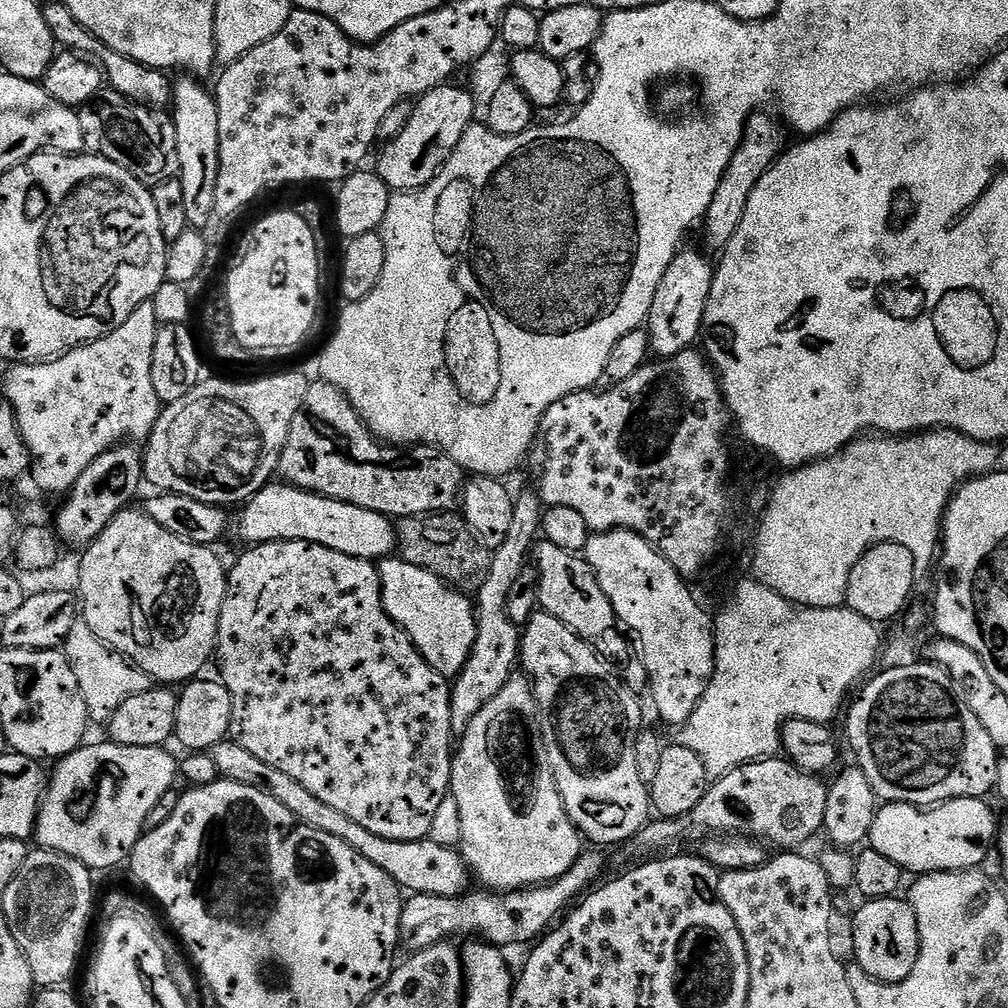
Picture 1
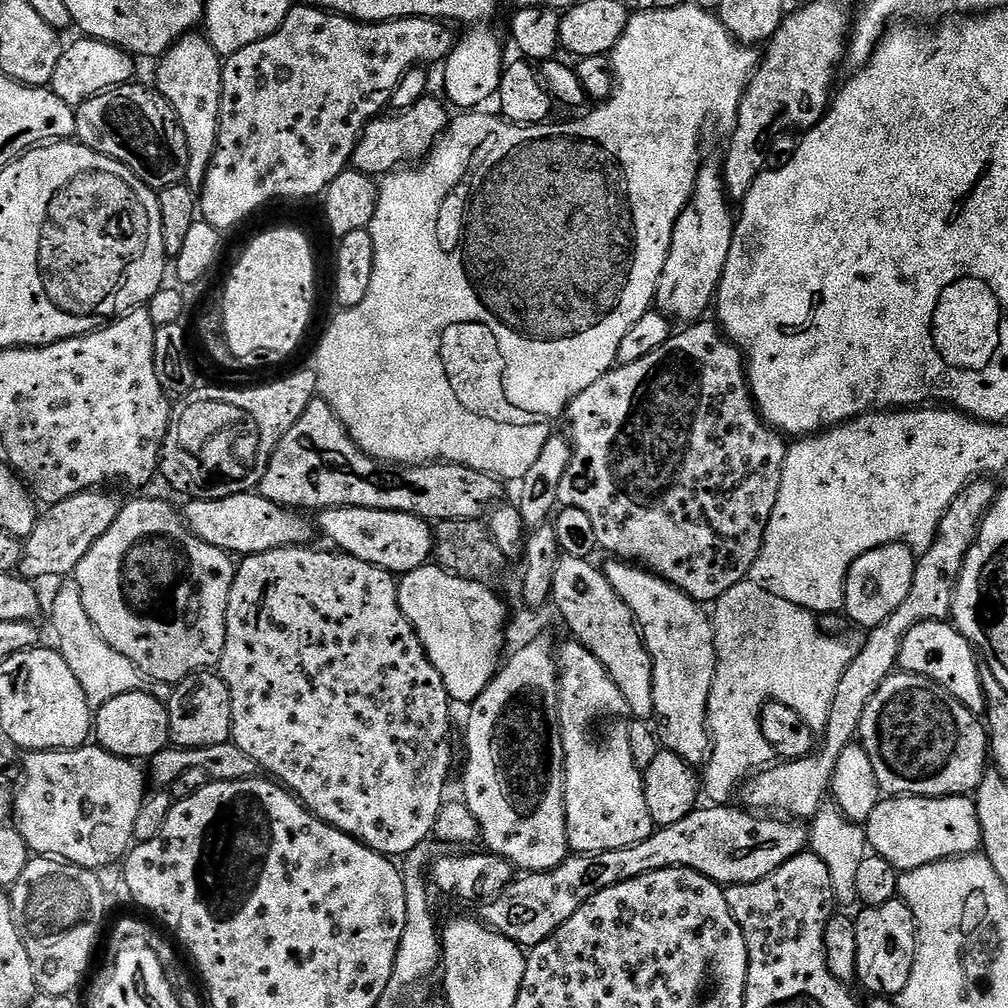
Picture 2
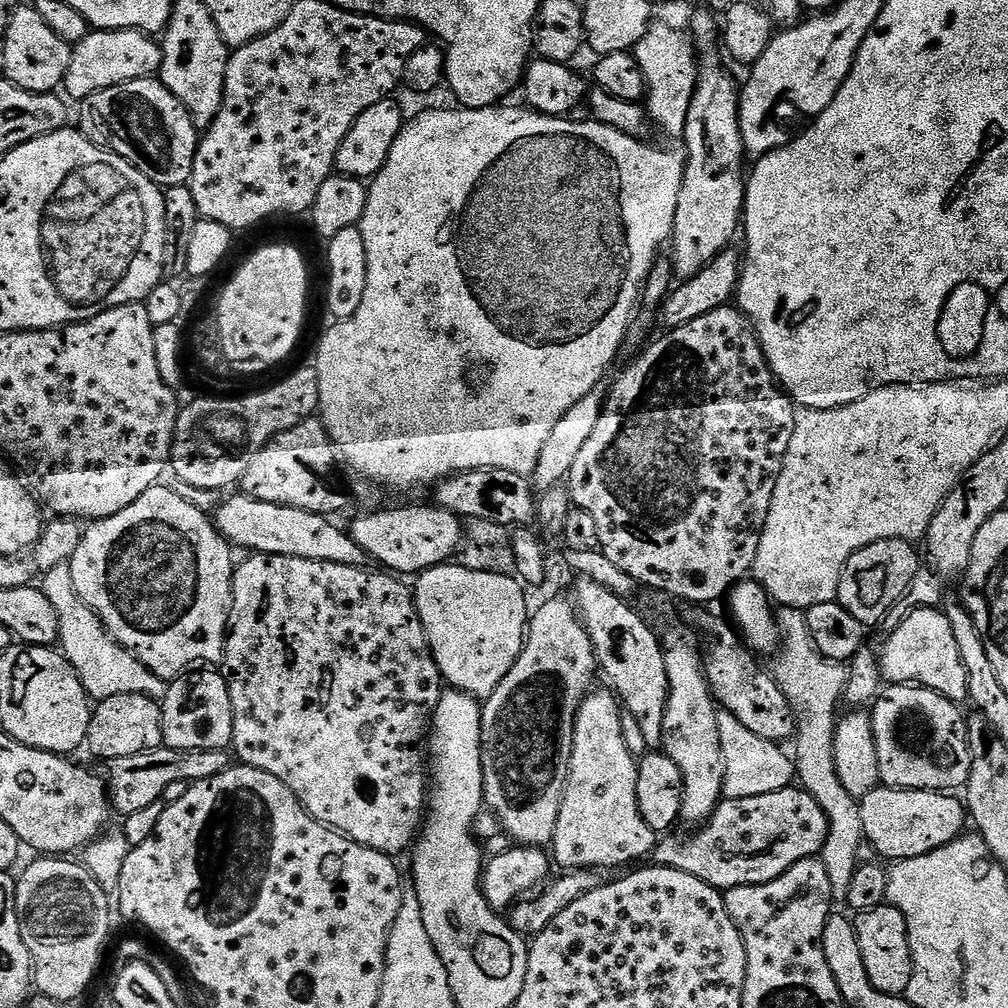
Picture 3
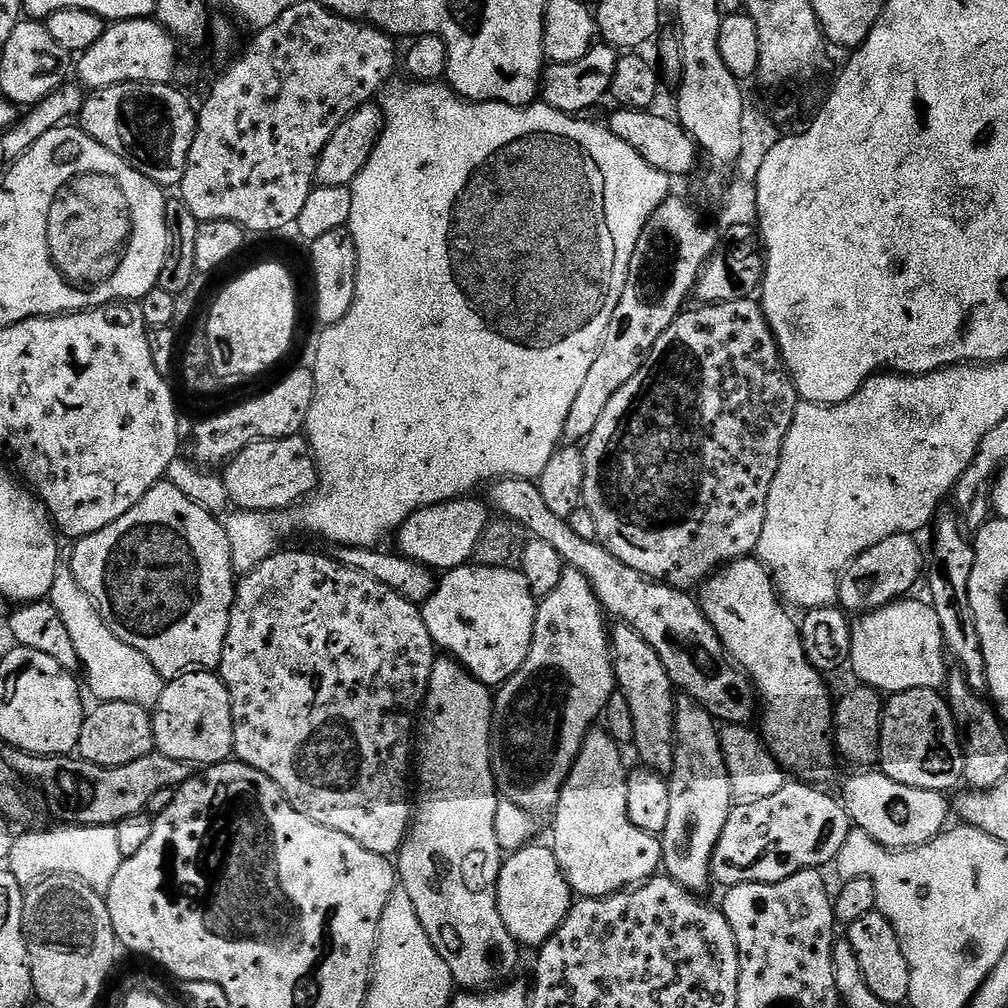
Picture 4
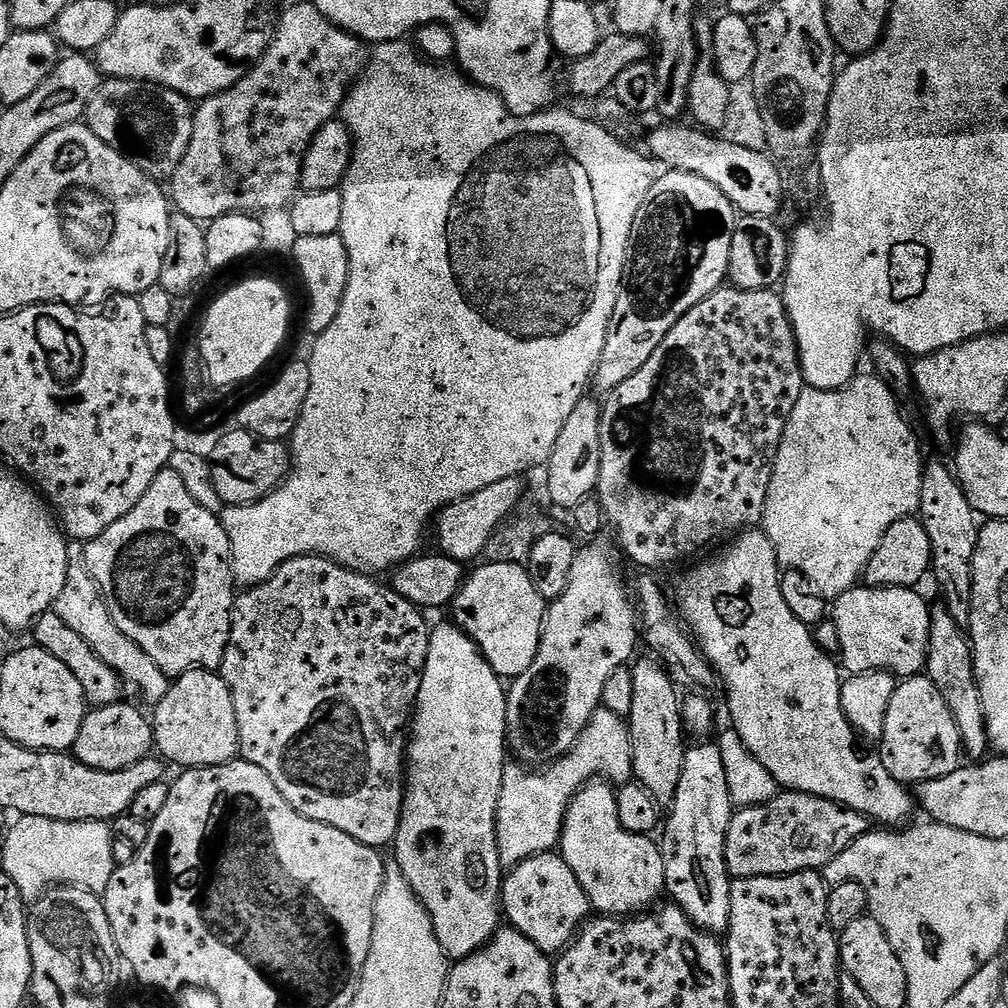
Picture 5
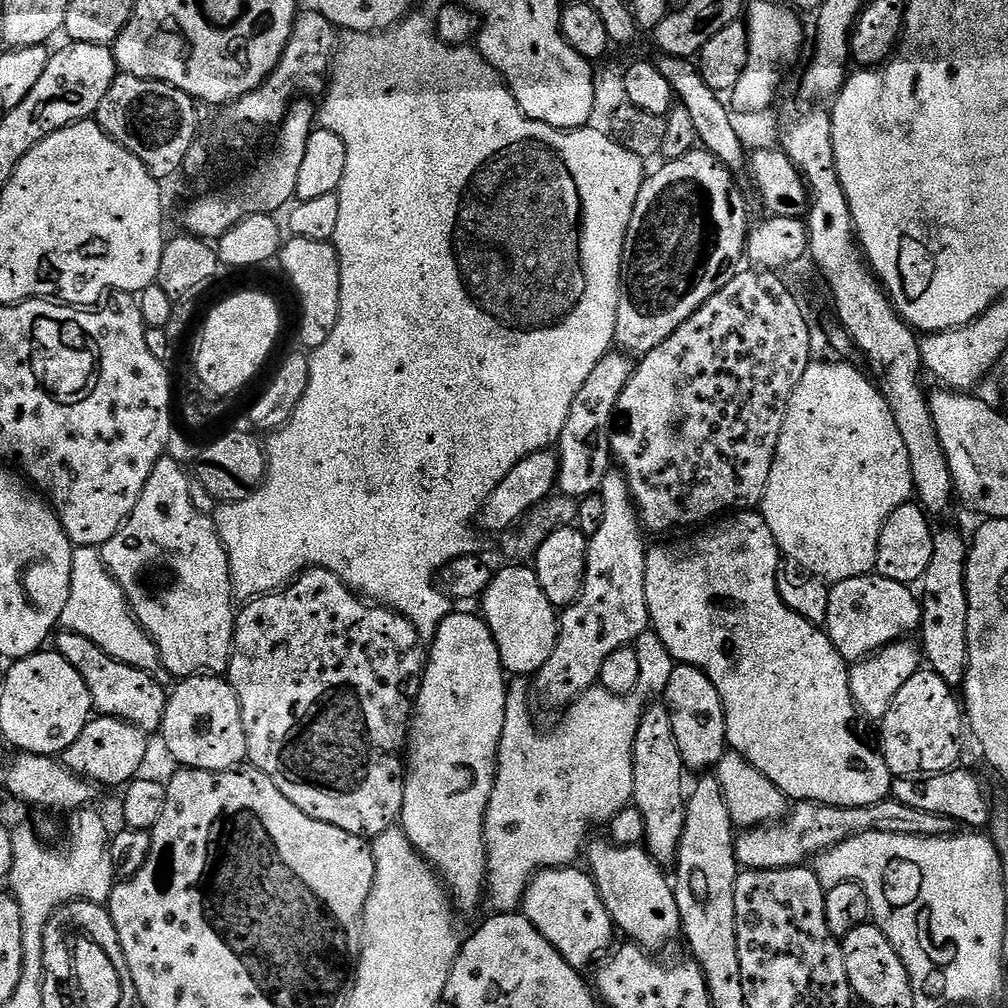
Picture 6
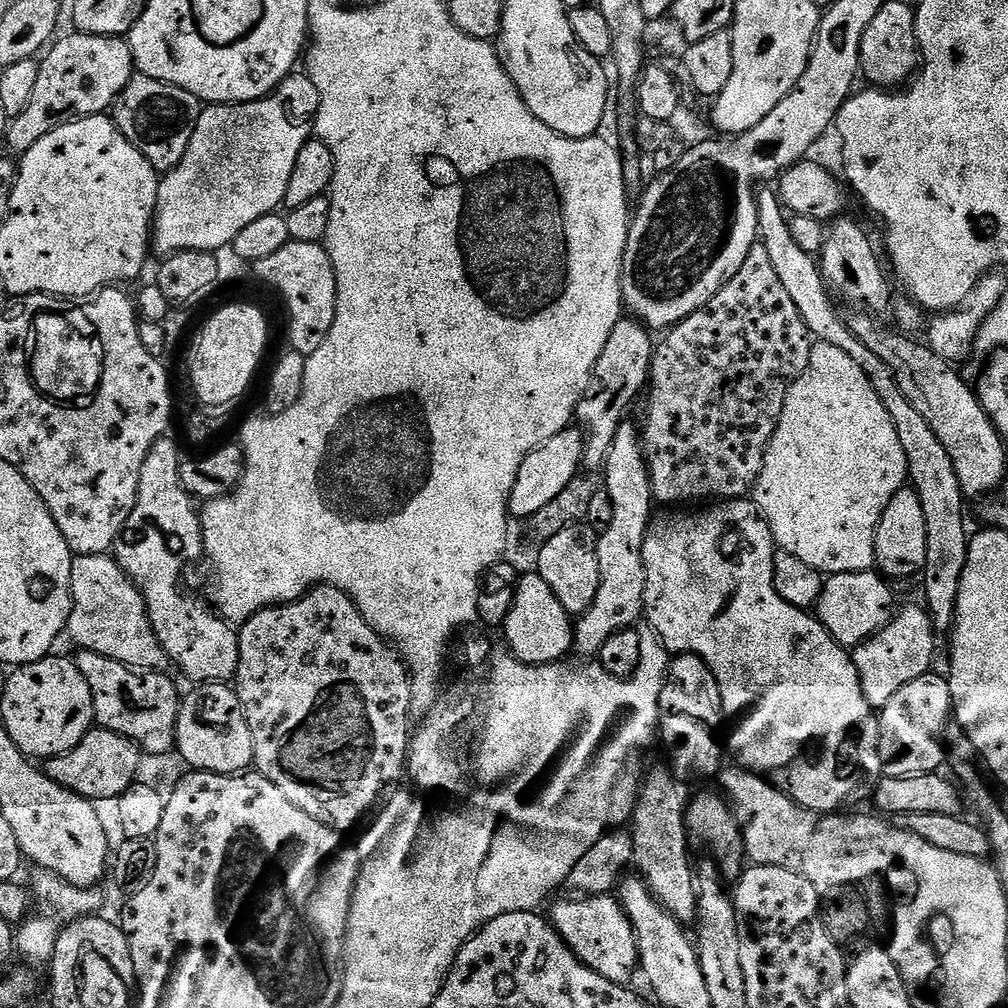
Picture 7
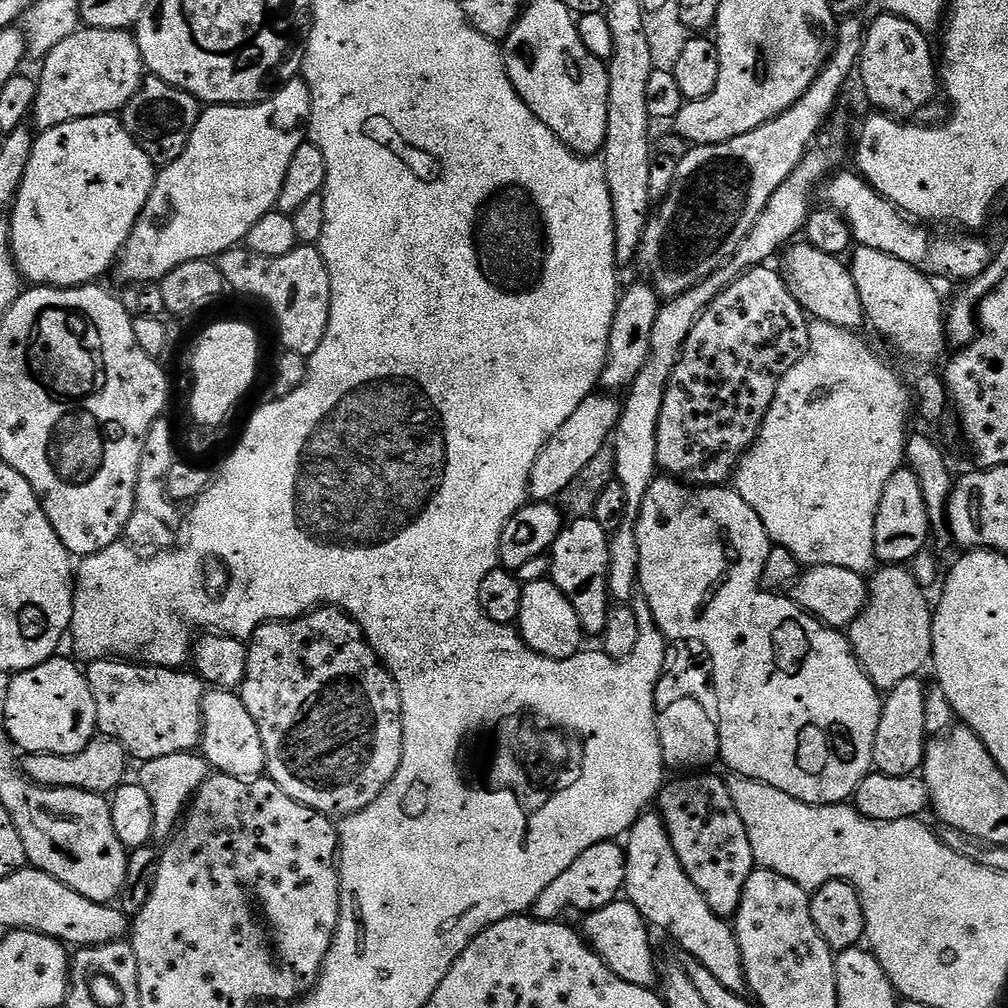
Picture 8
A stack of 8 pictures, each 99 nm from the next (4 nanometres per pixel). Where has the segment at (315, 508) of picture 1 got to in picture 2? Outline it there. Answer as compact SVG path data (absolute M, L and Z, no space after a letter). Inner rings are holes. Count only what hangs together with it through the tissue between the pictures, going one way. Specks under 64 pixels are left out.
M325 508L319 513L318 528L324 531L329 545L347 556L370 562L393 574L413 572L434 556L434 528L421 516L373 508Z

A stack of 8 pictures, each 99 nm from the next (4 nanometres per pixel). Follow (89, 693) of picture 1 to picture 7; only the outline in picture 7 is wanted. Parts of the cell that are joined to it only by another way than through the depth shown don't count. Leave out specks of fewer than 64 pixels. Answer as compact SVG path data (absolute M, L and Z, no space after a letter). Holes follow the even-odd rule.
M108 552L86 554L85 556L73 555L70 586L72 587L72 609L66 636L67 639L70 638L77 644L75 646L77 649L102 654L114 662L122 662L126 667L142 672L159 672L169 667L168 655L164 652L162 642L158 642L152 629L152 623L148 617L148 607L144 605L144 596L134 581L125 574L115 555Z

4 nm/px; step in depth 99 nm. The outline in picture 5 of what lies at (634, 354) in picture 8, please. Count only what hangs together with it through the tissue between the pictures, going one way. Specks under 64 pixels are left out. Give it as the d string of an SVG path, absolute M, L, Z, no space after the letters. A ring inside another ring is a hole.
M585 398L570 410L558 442L550 454L546 471L548 471L548 496L560 508L571 510L577 508L583 500L589 499L596 491L598 470L602 462L602 430L600 429L601 401Z

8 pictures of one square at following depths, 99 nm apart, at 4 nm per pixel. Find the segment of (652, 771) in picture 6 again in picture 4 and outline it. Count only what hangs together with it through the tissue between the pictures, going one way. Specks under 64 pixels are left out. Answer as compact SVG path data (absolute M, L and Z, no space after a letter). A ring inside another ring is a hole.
M617 623L610 632L610 647L616 670L619 691L626 694L630 702L630 714L634 714L634 749L647 767L655 768L661 774L672 771L676 757L676 701L677 693L662 658L654 654L654 646L638 634L629 624Z

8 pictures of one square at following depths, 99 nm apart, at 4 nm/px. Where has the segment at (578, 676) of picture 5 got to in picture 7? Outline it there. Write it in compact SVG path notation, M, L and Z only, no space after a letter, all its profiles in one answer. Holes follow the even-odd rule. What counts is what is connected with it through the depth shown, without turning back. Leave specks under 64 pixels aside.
M625 422L620 425L618 434L614 434L610 454L602 469L602 484L610 494L610 502L614 502L614 518L608 529L599 533L596 542L600 567L598 594L590 610L583 612L574 624L574 652L584 656L580 658L599 657L602 646L606 646L615 632L633 627L644 615L644 535L654 519L654 497L637 425L635 428L631 422Z

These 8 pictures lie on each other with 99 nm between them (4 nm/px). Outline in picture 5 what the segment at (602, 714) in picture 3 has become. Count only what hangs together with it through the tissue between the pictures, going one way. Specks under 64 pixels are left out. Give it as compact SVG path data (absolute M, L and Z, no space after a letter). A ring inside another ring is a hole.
M593 782L581 788L564 816L558 852L566 866L574 870L589 905L595 911L597 908L600 916L628 918L651 909L655 900L665 895L664 854L652 836L630 834L618 822L616 793L608 782Z

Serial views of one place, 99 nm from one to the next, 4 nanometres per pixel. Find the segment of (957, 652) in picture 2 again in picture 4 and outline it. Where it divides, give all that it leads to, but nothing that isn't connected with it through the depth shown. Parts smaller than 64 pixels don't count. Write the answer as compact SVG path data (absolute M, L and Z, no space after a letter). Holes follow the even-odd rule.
M901 598L885 608L863 613L853 623L850 669L861 685L875 688L881 694L915 688L940 690L947 685L950 657L944 646L942 622L938 622L931 603L912 599Z

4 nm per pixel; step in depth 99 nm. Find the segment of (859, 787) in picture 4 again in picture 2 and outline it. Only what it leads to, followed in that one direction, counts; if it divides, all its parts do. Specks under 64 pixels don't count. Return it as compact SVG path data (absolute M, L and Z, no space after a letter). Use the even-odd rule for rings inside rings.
M893 796L881 799L879 806L866 821L868 843L877 856L886 858L890 866L903 874L918 866L949 860L952 856L971 856L981 847L976 801L966 796Z

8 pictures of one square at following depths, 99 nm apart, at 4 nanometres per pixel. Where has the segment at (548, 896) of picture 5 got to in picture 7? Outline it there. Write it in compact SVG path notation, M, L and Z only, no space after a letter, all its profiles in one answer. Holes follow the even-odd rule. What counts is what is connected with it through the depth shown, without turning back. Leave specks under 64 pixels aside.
M615 895L585 896L560 900L552 908L550 923L566 942L566 946L594 974L602 974L615 984L627 985L632 975L637 975L640 955L630 926L630 918Z

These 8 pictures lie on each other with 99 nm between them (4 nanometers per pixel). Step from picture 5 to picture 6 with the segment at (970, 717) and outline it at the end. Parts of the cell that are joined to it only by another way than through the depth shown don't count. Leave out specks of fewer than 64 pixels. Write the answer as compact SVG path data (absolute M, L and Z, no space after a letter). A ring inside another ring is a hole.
M937 527L933 531L932 541L934 555L930 558L930 566L926 566L924 579L918 584L920 602L918 643L927 667L934 674L938 674L942 682L946 682L949 687L956 690L963 685L964 675L968 669L968 595L964 575L968 565L970 544L952 528Z

